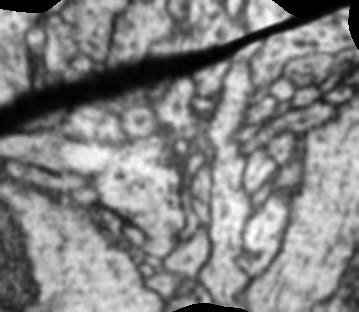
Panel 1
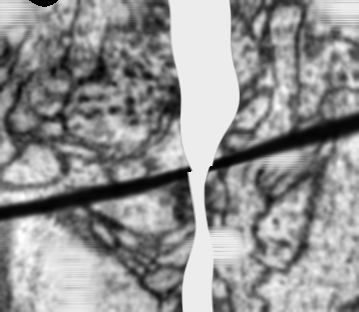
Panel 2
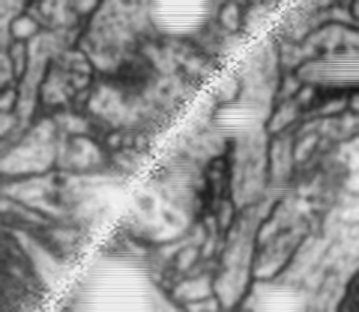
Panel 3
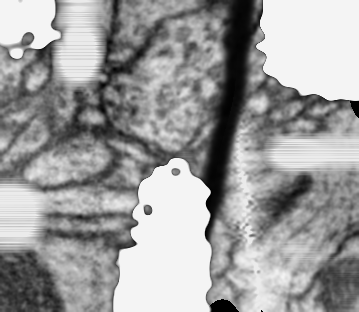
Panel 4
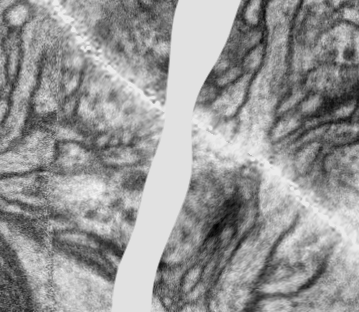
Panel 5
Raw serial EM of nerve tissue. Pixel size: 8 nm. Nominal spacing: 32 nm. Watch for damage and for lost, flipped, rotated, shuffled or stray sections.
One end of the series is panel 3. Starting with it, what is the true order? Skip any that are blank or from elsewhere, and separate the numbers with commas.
3, 5, 2, 1, 4

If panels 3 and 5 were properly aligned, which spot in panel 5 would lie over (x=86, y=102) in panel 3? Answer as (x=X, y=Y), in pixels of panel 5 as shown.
(x=76, y=107)

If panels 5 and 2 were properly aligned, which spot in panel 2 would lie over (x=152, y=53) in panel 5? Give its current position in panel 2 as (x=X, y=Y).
(x=163, y=78)

